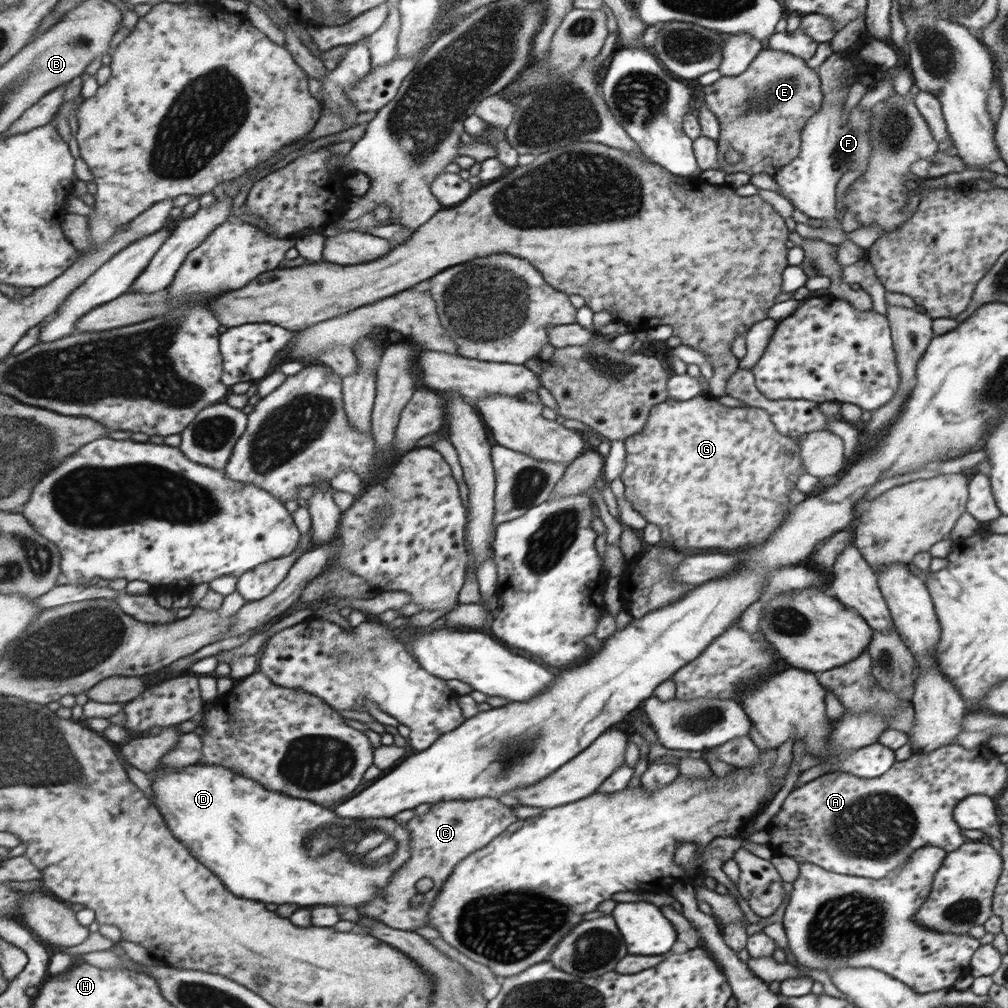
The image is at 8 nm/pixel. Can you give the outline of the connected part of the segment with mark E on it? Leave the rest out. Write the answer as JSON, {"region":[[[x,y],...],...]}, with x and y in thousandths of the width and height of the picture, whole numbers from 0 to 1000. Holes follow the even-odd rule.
{"region":[[[763,48],[755,49],[735,73],[732,73],[731,75],[716,75],[706,83],[699,84],[697,86],[698,104],[709,114],[709,117],[713,119],[713,135],[710,137],[710,149],[712,150],[713,159],[711,160],[711,163],[709,163],[708,167],[705,167],[705,170],[714,169],[714,171],[718,171],[718,173],[740,171],[743,174],[759,171],[759,173],[766,175],[771,169],[775,169],[775,167],[782,164],[783,160],[786,160],[787,157],[794,152],[793,133],[795,133],[795,130],[797,129],[799,120],[813,109],[815,95],[816,92],[813,89],[813,72],[809,68],[801,66],[798,59]],[[721,149],[729,149],[729,151],[733,151],[733,153],[735,153],[731,162],[721,162],[719,160],[717,154]]]}

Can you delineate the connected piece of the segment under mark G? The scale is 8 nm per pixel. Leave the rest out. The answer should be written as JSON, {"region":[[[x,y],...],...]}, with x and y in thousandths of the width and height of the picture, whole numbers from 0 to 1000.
{"region":[[[693,392],[688,395],[685,395],[681,398],[676,397],[660,397],[655,399],[654,402],[648,403],[647,407],[645,407],[644,414],[642,415],[642,421],[640,421],[639,425],[635,427],[634,430],[627,432],[626,434],[619,435],[618,437],[619,445],[620,445],[620,454],[619,454],[619,463],[615,468],[615,476],[618,479],[618,483],[620,483],[619,487],[619,495],[622,498],[626,499],[628,506],[634,508],[636,512],[641,516],[642,519],[650,520],[652,524],[655,526],[655,536],[656,540],[664,542],[670,542],[670,544],[715,544],[715,546],[727,546],[727,544],[733,544],[733,542],[747,543],[747,540],[755,540],[759,538],[759,535],[775,520],[775,517],[778,516],[779,511],[782,509],[782,506],[785,503],[785,499],[783,498],[782,488],[790,484],[791,478],[794,477],[794,472],[799,470],[799,464],[797,464],[797,460],[795,460],[794,452],[794,439],[788,434],[783,434],[775,431],[769,424],[769,421],[763,415],[763,412],[754,405],[745,405],[745,404],[721,404],[715,402],[710,398],[709,395],[706,395],[704,392]]]}

